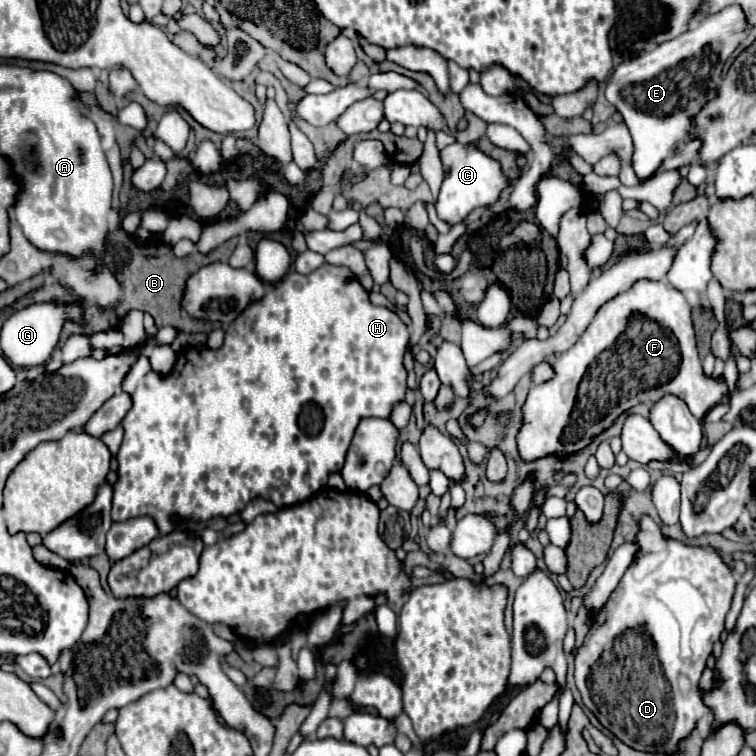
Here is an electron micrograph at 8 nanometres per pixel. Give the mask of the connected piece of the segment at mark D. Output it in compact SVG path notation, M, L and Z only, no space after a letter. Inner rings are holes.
M640 517L636 541L640 541L644 549L640 549L640 557L636 557L632 569L624 573L618 587L596 615L584 643L576 649L574 679L582 703L622 743L640 751L674 753L678 741L694 729L698 719L708 715L698 679L712 653L714 641L720 639L720 633L724 631L724 617L732 603L736 579L716 551L690 547L682 541L664 537L650 517Z

